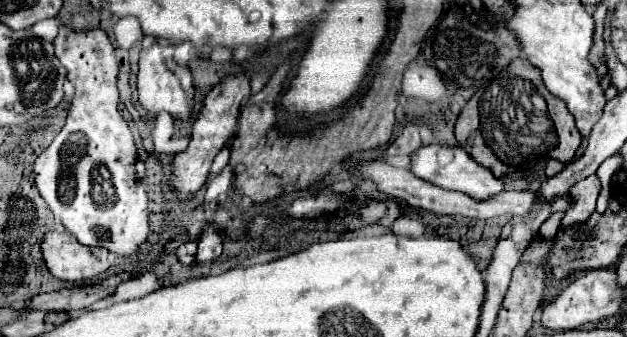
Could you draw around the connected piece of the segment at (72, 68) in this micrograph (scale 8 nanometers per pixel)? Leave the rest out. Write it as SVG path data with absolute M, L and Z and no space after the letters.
M60 25L54 49L68 69L76 95L66 125L36 159L36 187L50 211L82 245L104 247L116 255L132 255L150 233L148 197L142 187L144 161L136 151L126 121L118 113L116 77L120 65L114 47L102 29L74 31L68 25Z

